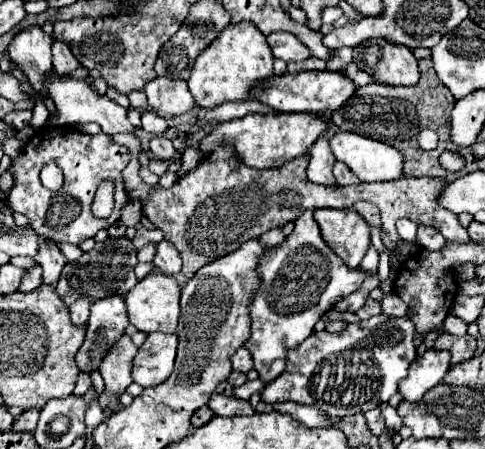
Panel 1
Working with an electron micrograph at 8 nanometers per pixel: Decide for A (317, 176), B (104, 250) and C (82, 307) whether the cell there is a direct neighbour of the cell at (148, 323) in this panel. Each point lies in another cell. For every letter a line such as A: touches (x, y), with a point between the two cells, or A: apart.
A: apart
B: touches (131, 288)
C: apart

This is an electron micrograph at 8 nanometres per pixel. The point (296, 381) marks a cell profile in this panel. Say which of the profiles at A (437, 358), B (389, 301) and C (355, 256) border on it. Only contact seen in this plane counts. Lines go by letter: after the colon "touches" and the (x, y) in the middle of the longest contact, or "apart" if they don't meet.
A: touches (407, 373)
B: touches (392, 315)
C: apart

